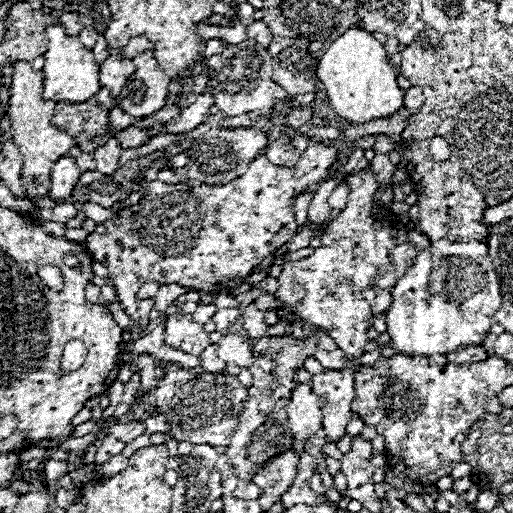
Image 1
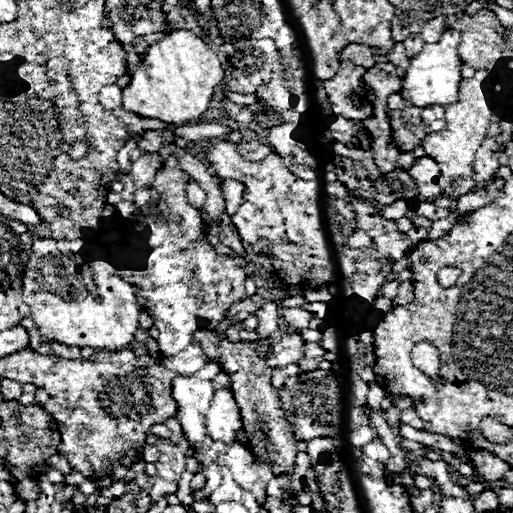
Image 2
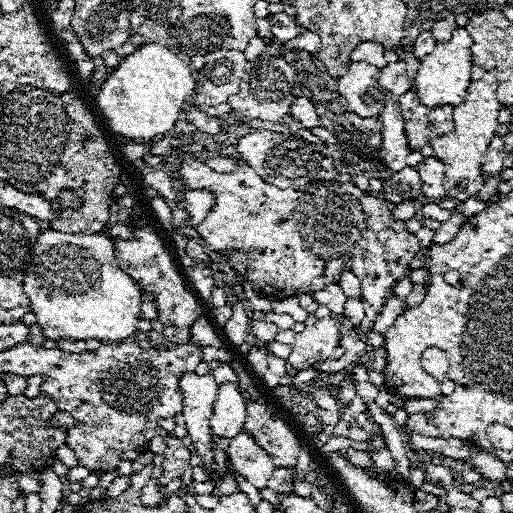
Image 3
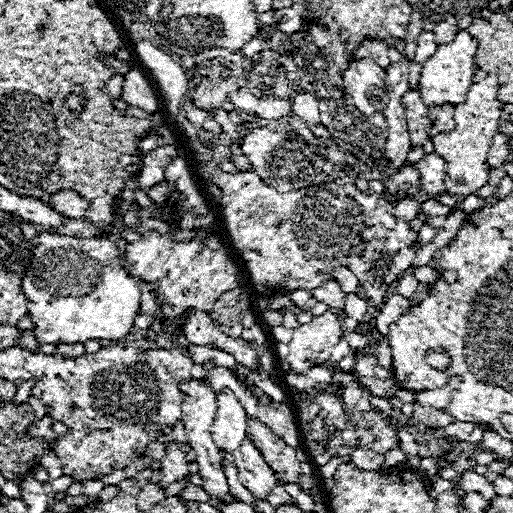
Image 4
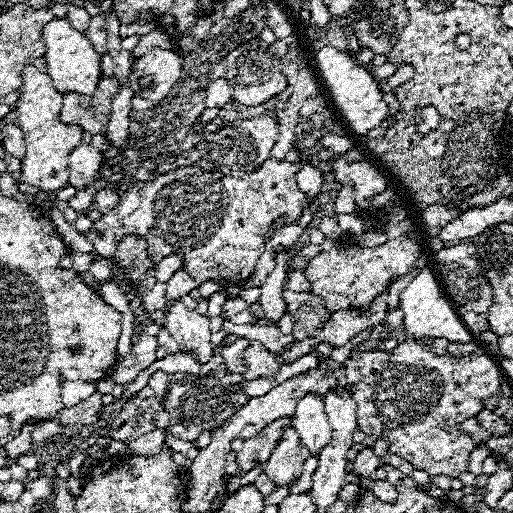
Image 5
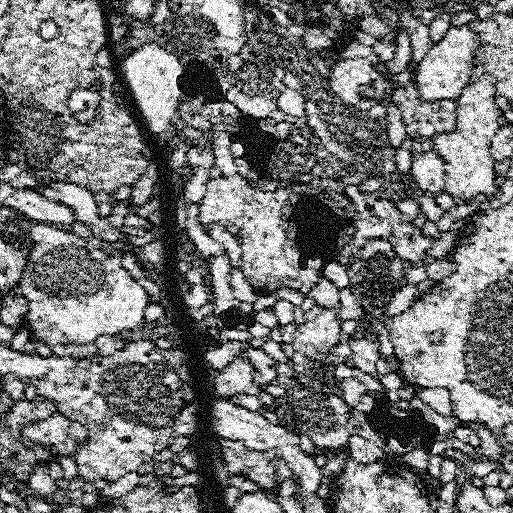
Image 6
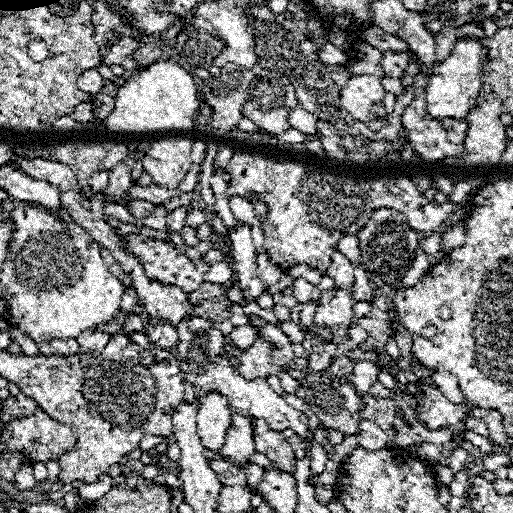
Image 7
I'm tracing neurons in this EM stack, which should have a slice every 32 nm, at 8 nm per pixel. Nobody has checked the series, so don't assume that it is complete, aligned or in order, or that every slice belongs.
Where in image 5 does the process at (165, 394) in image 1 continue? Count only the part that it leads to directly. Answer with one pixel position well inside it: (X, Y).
(201, 405)

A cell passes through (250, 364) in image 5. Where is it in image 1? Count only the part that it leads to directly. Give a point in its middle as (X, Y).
(232, 349)

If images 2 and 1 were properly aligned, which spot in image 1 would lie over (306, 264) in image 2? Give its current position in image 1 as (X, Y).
(218, 269)

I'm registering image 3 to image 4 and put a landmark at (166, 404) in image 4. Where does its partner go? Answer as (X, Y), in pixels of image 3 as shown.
(170, 401)

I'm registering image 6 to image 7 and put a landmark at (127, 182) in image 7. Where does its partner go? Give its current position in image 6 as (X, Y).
(150, 194)

